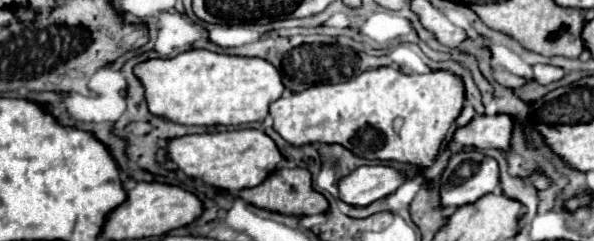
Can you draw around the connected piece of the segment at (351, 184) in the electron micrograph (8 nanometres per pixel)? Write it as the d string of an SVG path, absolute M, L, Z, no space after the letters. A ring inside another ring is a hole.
M367 165L355 169L351 175L339 181L339 197L345 203L363 207L387 197L399 185L403 185L403 177L393 167Z

